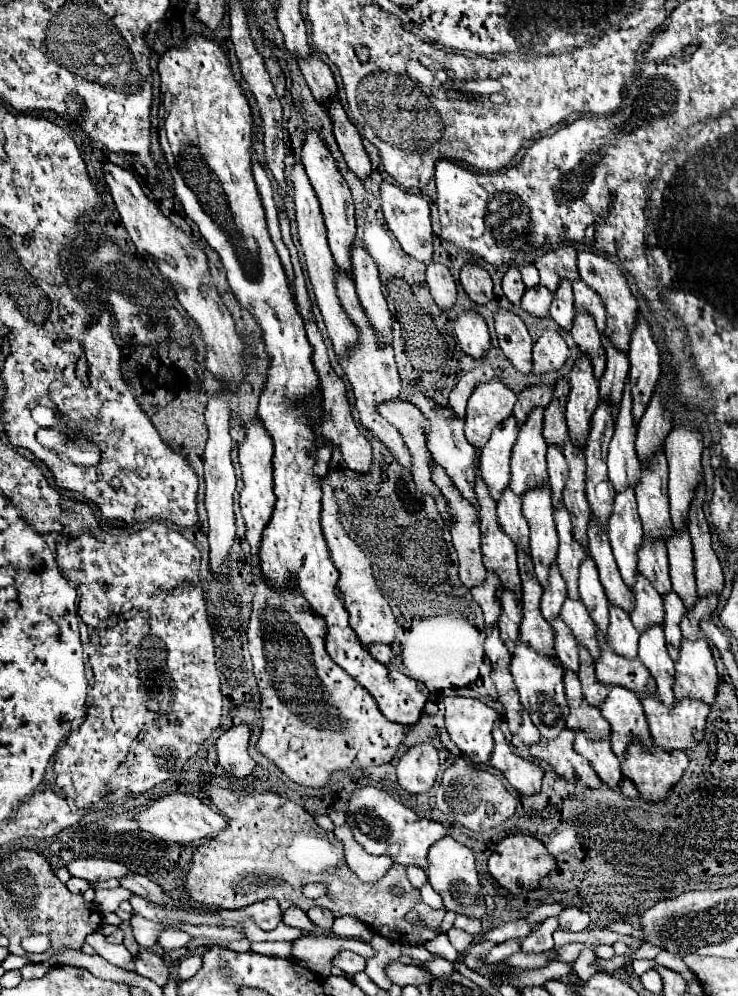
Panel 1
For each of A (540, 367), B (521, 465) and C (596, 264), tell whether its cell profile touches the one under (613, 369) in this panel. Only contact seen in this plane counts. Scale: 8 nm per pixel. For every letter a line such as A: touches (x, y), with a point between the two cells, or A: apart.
A: apart
B: apart
C: touches (613, 346)

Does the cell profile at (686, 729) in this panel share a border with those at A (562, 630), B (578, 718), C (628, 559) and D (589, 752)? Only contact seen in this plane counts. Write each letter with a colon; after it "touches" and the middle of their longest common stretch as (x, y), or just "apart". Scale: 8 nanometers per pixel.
A: apart
B: apart
C: apart
D: apart

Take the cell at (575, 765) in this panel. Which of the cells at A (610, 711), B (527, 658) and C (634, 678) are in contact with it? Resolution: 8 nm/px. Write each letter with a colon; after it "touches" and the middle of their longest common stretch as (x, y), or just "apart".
A: apart
B: touches (554, 737)
C: apart

